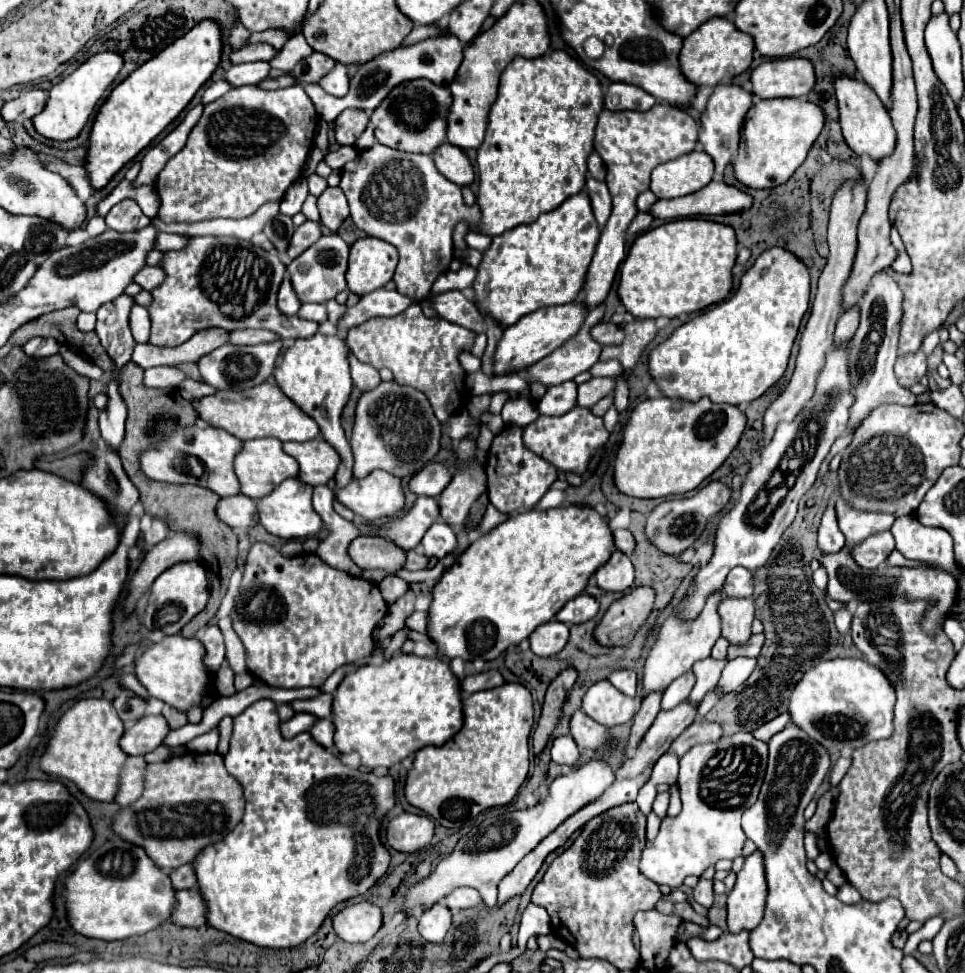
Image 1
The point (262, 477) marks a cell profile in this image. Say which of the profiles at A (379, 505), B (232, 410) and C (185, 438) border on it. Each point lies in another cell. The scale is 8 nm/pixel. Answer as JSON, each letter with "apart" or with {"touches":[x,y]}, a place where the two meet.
{"A":"apart","B":{"touches":[264,437]},"C":{"touches":[234,469]}}

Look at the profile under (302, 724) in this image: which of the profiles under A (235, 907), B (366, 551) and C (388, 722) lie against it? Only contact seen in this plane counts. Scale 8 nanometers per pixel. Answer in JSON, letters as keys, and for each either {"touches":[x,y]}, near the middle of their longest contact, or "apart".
{"A":{"touches":[292,736]},"B":"apart","C":"apart"}

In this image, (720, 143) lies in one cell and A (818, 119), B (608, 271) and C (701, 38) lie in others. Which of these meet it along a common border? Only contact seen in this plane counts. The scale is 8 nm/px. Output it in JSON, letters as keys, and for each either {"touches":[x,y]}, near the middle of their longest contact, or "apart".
{"A":{"touches":[741,131]},"B":{"touches":[698,135]},"C":{"touches":[722,83]}}

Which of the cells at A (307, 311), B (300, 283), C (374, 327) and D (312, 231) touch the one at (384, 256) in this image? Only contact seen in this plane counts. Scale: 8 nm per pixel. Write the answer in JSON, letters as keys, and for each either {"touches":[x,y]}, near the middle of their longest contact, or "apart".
{"A":"apart","B":{"touches":[346,267]},"C":"apart","D":"apart"}

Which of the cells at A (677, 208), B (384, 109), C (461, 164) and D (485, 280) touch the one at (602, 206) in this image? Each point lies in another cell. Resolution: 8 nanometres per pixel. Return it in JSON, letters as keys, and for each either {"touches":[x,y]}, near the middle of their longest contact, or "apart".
{"A":"apart","B":"apart","C":"apart","D":{"touches":[592,209]}}

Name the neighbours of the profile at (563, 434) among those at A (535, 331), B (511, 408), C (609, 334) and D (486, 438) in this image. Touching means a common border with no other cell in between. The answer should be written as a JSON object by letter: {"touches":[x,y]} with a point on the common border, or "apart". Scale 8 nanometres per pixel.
{"A":"apart","B":{"touches":[531,421]},"C":"apart","D":"apart"}

